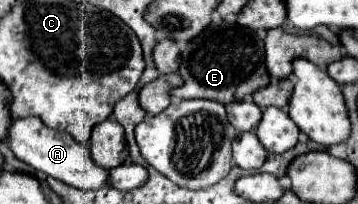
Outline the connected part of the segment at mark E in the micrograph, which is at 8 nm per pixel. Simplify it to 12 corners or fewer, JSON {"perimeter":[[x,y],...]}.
{"perimeter":[[217,18],[175,98],[241,102],[269,86],[263,40]]}

